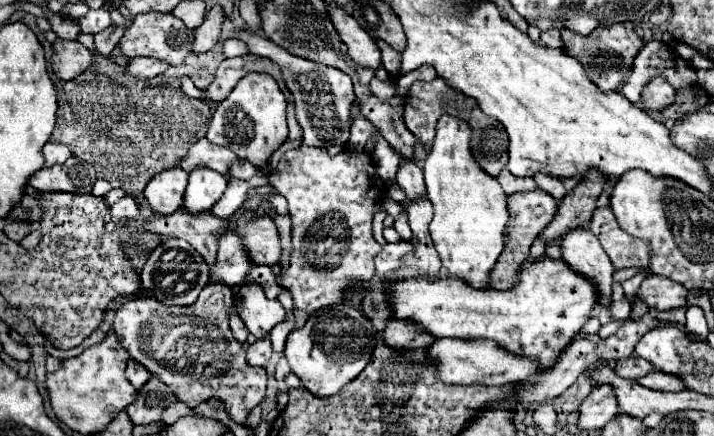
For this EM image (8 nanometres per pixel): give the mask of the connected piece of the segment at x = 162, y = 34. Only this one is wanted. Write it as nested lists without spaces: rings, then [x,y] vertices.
[[[141,13],[135,15],[131,27],[125,31],[123,39],[119,41],[119,49],[125,57],[155,57],[165,59],[171,65],[179,65],[191,53],[193,47],[193,31],[183,25],[181,19],[173,17],[171,13]]]

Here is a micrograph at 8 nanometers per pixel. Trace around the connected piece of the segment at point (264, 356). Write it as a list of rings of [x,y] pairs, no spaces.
[[[257,339],[249,349],[247,349],[247,363],[253,367],[265,367],[265,363],[271,357],[271,339]]]

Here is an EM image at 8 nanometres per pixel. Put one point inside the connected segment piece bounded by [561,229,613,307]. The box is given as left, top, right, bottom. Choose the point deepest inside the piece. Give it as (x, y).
(581, 251)

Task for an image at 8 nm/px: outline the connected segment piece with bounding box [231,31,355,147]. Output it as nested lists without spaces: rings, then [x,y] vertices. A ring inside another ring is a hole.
[[[235,31],[231,37],[245,41],[251,53],[255,53],[259,57],[267,57],[281,67],[283,81],[295,101],[295,117],[303,129],[305,145],[309,145],[309,147],[333,147],[333,145],[343,147],[343,145],[347,145],[349,125],[351,125],[349,111],[355,101],[353,83],[347,73],[333,69],[333,67],[323,67],[319,63],[313,63],[313,61],[297,57],[297,55],[291,55],[289,51],[271,43],[269,39],[261,39],[247,31]]]

